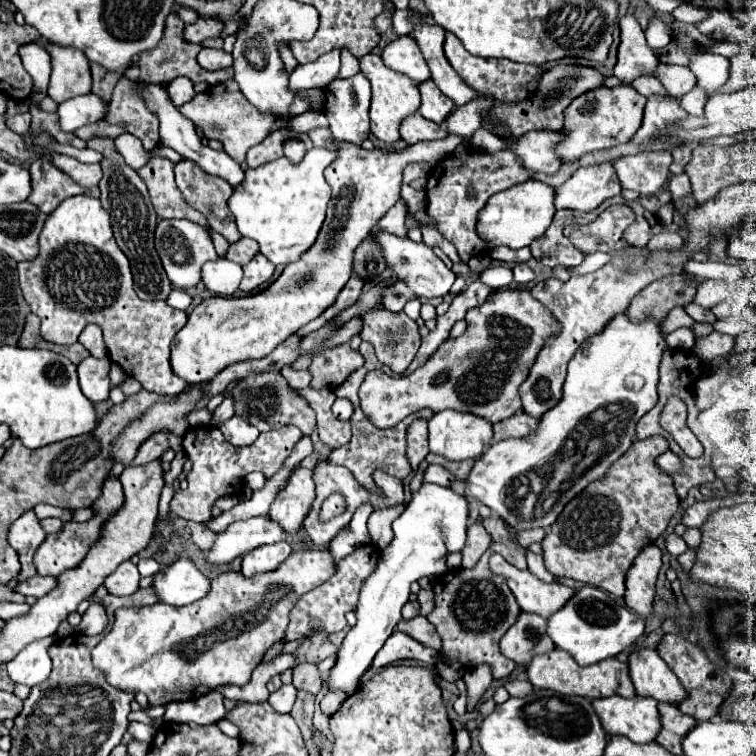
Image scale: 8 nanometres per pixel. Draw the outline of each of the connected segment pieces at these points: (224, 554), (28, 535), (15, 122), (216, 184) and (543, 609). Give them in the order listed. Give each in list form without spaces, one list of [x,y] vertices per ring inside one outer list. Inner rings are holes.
[[[266,515],[236,521],[216,537],[214,547],[206,553],[206,561],[214,567],[228,565],[236,557],[246,555],[260,545],[278,543],[282,535],[284,531],[280,531],[280,527],[276,527],[276,523],[272,523]]]
[[[34,511],[24,513],[20,519],[16,519],[12,523],[10,533],[8,533],[8,541],[16,549],[20,563],[22,563],[22,571],[18,575],[18,581],[24,581],[24,579],[36,575],[36,567],[32,563],[32,557],[44,539],[46,539],[46,531],[42,529],[40,519],[36,517]]]
[[[20,113],[8,119],[8,127],[18,133],[18,135],[26,135],[30,129],[30,113]]]
[[[192,161],[180,163],[180,179],[188,177],[188,171],[194,171],[194,183],[180,183],[178,189],[184,195],[184,201],[196,211],[204,213],[210,227],[220,233],[228,243],[240,239],[240,231],[228,209],[228,199],[232,197],[232,187],[226,181],[216,181],[216,177],[202,171]]]
[[[492,555],[490,569],[492,573],[502,575],[506,579],[522,611],[536,613],[544,619],[548,619],[554,611],[562,609],[566,601],[576,593],[574,589],[562,583],[550,583],[550,585],[542,583],[536,575],[532,575],[530,571],[520,571],[512,567],[500,555]]]

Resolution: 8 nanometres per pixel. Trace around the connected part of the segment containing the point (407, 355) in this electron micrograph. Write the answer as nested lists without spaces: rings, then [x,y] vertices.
[[[376,307],[364,315],[364,329],[360,333],[362,341],[370,341],[376,349],[376,357],[380,363],[388,365],[394,373],[404,373],[412,363],[418,347],[420,347],[420,333],[418,325],[406,313],[390,313],[382,307]]]

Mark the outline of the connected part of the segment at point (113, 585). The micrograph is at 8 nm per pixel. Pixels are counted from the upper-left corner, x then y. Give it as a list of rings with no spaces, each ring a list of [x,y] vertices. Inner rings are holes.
[[[124,561],[118,565],[118,569],[112,575],[108,575],[104,587],[108,589],[110,595],[128,597],[138,591],[138,583],[140,583],[140,573],[136,565],[132,561]]]

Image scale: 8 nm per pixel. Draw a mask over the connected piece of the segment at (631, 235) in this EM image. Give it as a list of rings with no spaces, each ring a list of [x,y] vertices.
[[[626,201],[624,205],[628,205],[634,213],[636,213],[636,223],[630,225],[626,231],[624,231],[624,241],[634,245],[634,247],[644,247],[652,235],[656,233],[662,233],[662,231],[680,231],[680,225],[678,223],[672,223],[670,227],[662,225],[650,211],[646,211],[638,201]]]

